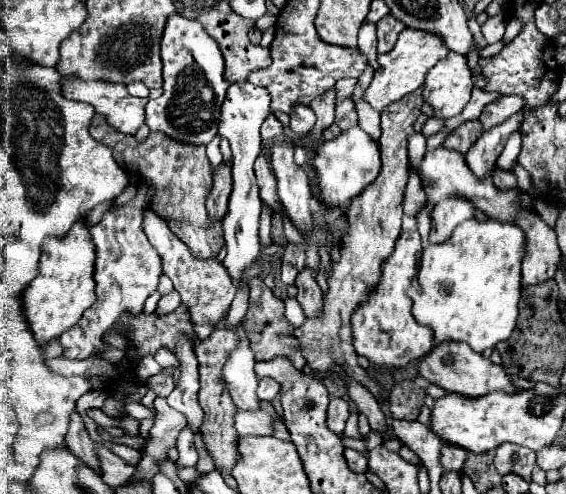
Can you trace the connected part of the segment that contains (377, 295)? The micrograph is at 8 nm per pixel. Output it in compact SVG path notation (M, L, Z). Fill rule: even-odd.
M418 231L400 233L392 255L386 257L382 263L380 281L370 291L368 303L360 305L354 311L352 335L354 335L356 355L362 355L376 365L400 369L406 367L412 359L420 359L428 355L434 347L434 337L430 337L430 329L418 325L410 313L412 299L408 297L408 289L412 285L412 279L416 277L418 253L420 253Z

